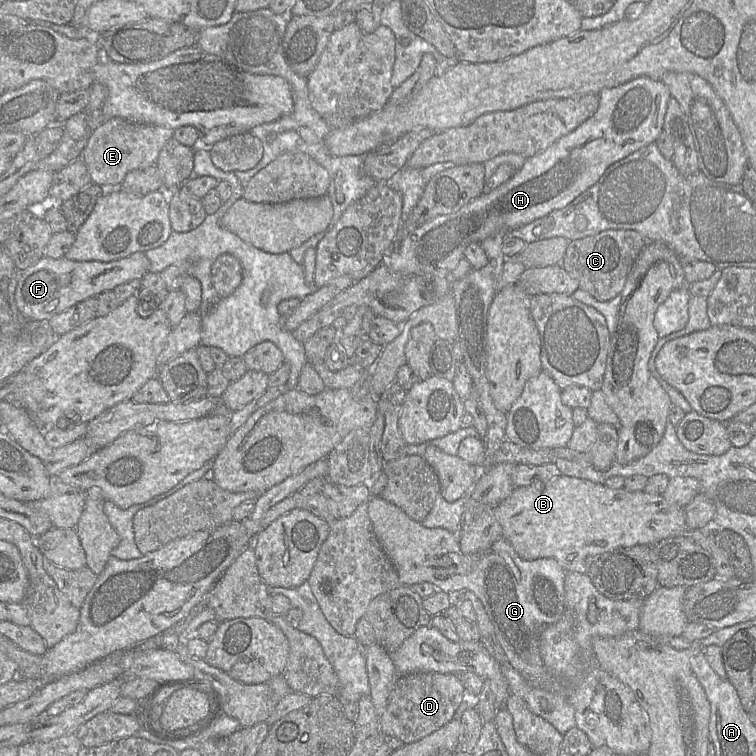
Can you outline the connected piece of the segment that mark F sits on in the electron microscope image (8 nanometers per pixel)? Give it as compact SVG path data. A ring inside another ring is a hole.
M145 252L111 262L73 261L66 257L54 259L43 256L37 263L18 273L15 300L19 312L29 320L48 321L71 306L118 285L141 280L149 271L150 261Z

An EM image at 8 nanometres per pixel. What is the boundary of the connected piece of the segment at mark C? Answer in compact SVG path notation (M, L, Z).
M605 230L594 236L570 241L561 266L571 277L578 280L580 289L598 301L608 301L621 293L631 266L646 242L646 239L634 230Z

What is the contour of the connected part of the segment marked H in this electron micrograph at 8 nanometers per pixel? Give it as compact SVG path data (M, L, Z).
M639 76L617 87L604 88L598 95L599 106L593 116L543 152L527 158L523 167L516 171L506 183L491 192L482 193L457 212L437 216L424 223L404 238L394 251L390 246L386 253L386 259L382 263L402 275L450 276L450 272L464 257L464 250L469 244L481 243L497 232L519 228L554 210L564 208L596 184L610 165L636 150L656 142L663 130L668 99L671 97L670 91L663 81Z

